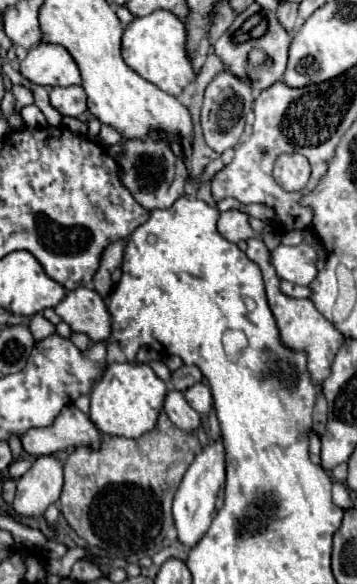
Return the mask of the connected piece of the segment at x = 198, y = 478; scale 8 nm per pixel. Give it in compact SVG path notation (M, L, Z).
M216 440L210 446L206 446L196 460L190 464L186 470L176 496L172 504L172 514L174 514L174 526L178 530L178 542L184 544L186 548L194 548L198 540L206 534L214 514L222 508L222 498L224 498L224 480L226 480L226 464L222 462L222 442Z

